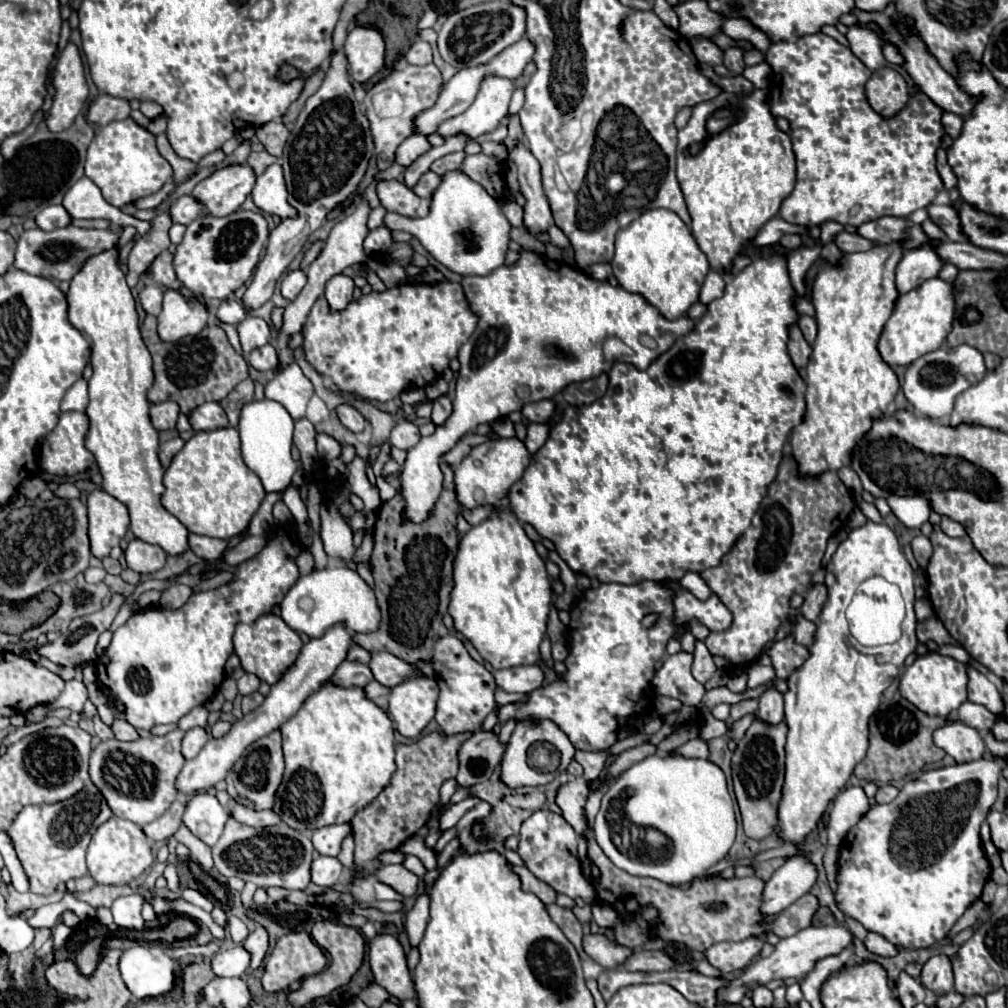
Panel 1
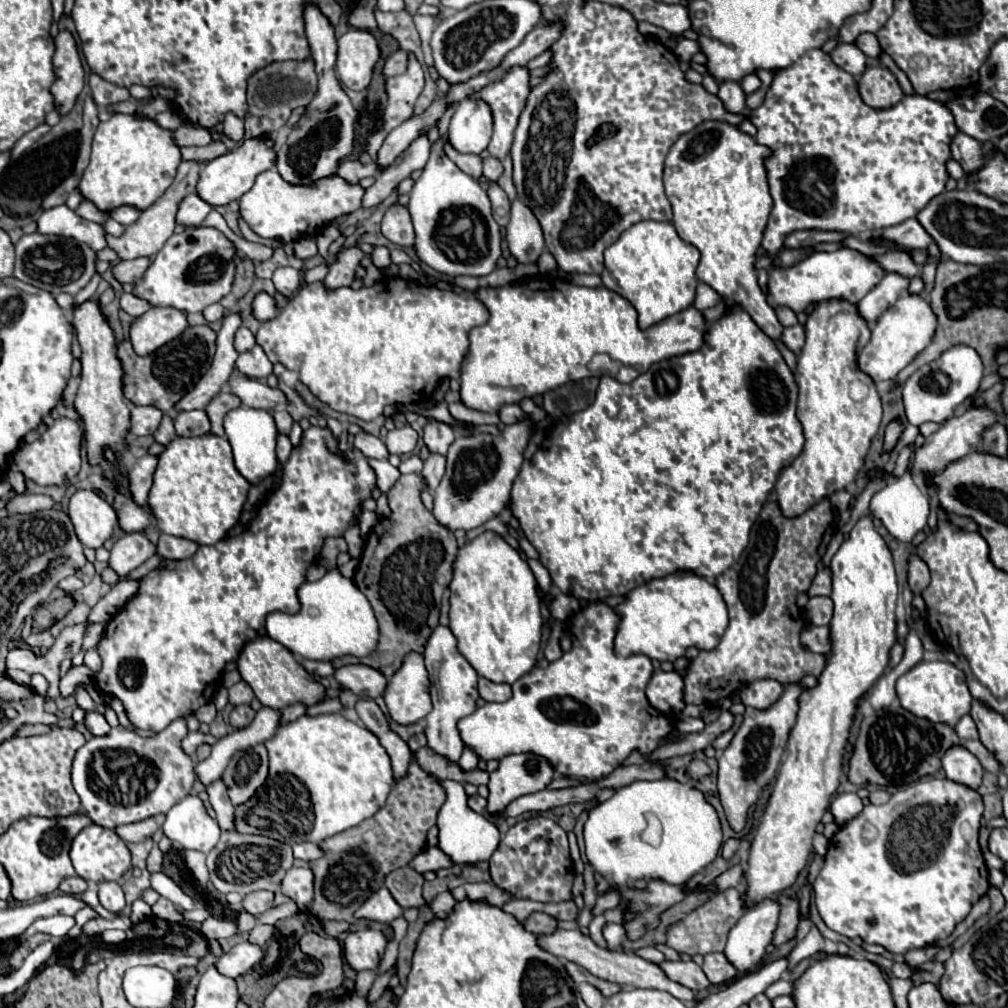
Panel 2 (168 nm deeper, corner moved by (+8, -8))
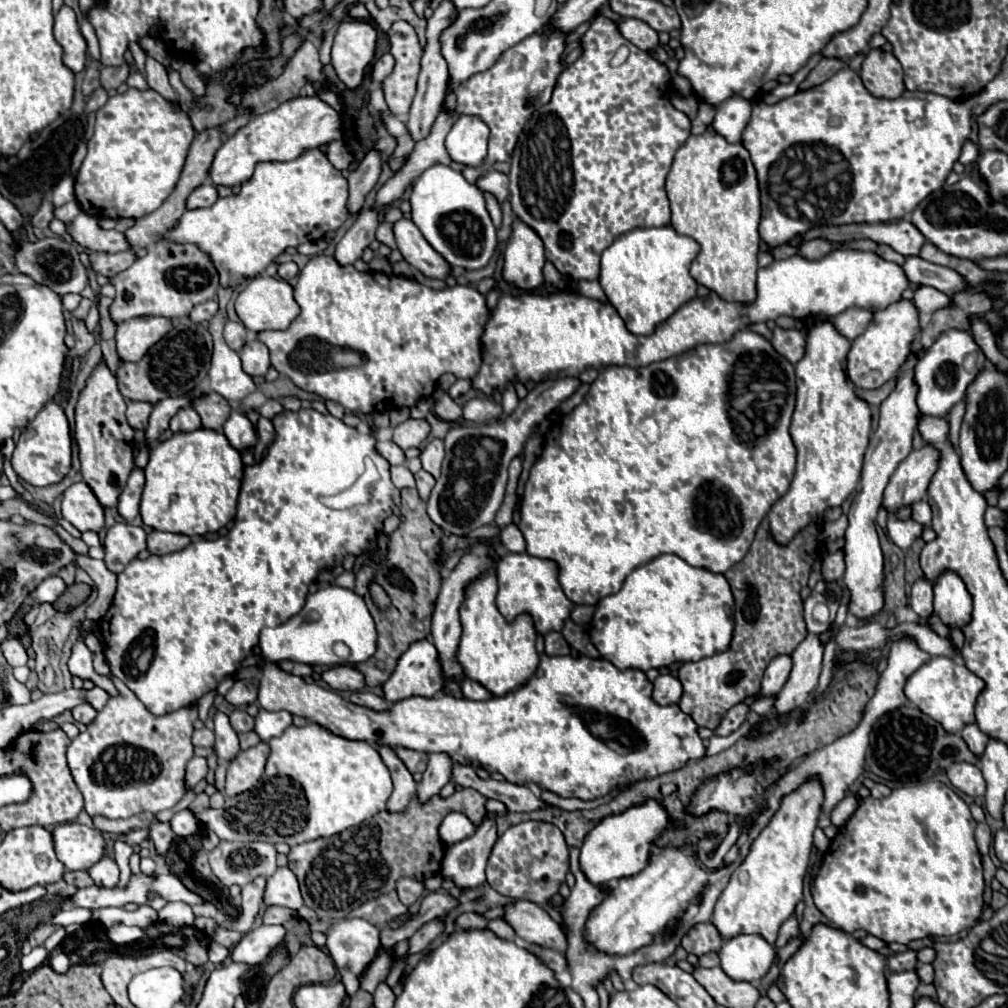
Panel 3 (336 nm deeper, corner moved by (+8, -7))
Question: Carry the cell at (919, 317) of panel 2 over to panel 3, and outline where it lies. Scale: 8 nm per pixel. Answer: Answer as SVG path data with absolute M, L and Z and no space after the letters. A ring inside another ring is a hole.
M898 301L878 313L874 313L872 321L868 323L866 331L852 341L848 351L846 375L854 383L856 389L878 389L886 381L890 381L902 363L906 361L908 353L912 351L912 341L920 331L920 317L918 309L912 301Z

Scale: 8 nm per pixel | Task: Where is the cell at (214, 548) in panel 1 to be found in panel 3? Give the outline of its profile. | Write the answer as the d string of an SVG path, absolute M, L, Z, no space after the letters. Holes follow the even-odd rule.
M152 531L146 539L146 549L154 555L164 555L164 553L174 553L184 549L190 543L188 535L180 533L162 533L162 531Z

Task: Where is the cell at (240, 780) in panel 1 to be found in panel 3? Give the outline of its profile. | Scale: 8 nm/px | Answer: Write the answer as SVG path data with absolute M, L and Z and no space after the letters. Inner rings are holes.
M258 743L256 747L250 747L246 751L240 751L232 763L228 765L228 773L226 773L226 793L228 795L238 795L240 791L244 791L244 783L238 779L260 779L264 773L264 765L268 759L270 747L266 743Z

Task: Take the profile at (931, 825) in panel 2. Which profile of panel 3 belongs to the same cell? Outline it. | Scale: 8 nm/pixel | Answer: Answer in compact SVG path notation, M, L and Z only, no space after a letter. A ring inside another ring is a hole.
M928 781L928 783L920 783L914 787L900 787L894 789L890 797L884 799L874 799L874 797L866 797L860 801L860 807L856 809L856 813L850 817L850 821L838 831L838 835L832 839L826 857L820 865L820 871L814 879L812 885L812 897L816 907L828 917L828 921L838 927L844 929L848 933L856 931L856 929L864 929L870 935L876 935L878 939L886 941L886 943L904 943L908 945L914 939L924 939L930 935L938 935L938 937L952 937L958 935L970 927L974 927L976 923L980 923L982 917L982 909L984 909L984 879L982 879L982 863L980 863L980 851L976 847L974 841L974 829L976 829L976 821L970 815L968 805L944 783L938 781Z

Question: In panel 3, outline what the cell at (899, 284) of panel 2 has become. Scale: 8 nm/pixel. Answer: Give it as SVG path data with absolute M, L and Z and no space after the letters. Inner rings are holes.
M854 307L854 309L846 309L844 313L836 315L832 319L832 323L834 323L834 327L836 327L836 331L840 335L844 335L844 337L848 337L852 341L852 339L856 339L868 327L870 319L872 319L870 311Z

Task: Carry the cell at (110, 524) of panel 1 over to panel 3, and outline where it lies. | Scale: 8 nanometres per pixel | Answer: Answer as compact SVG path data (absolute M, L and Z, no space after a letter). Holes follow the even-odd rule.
M84 481L62 493L62 517L78 531L100 531L104 527L104 507Z

